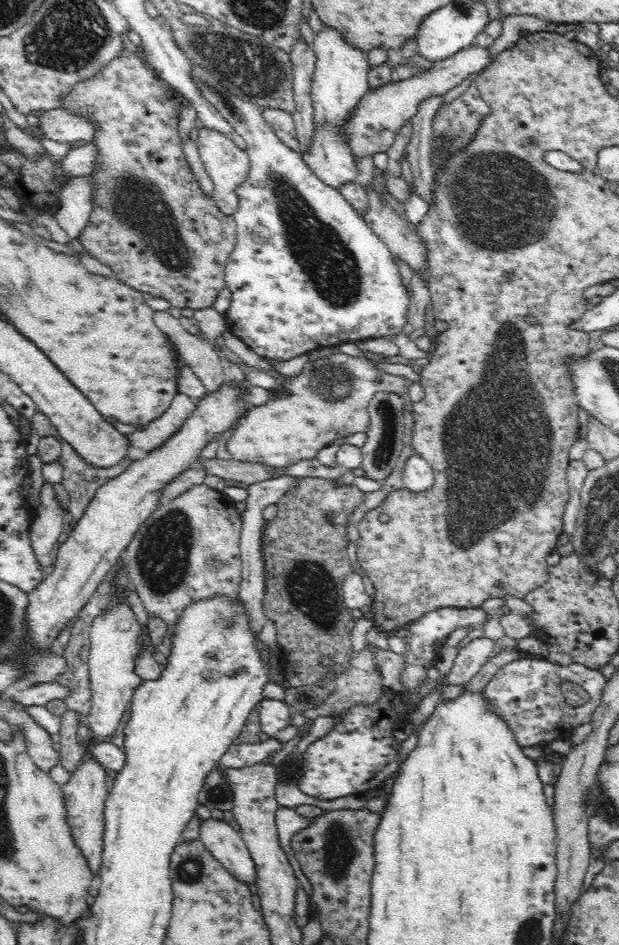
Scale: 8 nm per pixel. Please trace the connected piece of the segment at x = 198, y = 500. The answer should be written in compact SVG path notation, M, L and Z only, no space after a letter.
M204 484L192 486L178 498L158 502L148 518L132 534L131 541L120 556L127 582L134 584L134 590L146 612L158 616L172 629L184 610L193 603L220 596L236 599L242 571L239 544L240 533L244 531L241 524L234 502L226 494Z

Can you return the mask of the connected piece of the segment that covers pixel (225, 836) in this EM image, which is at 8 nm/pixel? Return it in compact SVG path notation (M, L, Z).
M220 816L200 820L199 838L214 858L236 879L246 884L256 880L256 865L240 833Z

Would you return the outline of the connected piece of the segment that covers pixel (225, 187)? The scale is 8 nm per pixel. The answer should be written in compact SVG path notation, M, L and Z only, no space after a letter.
M203 127L196 130L196 146L200 160L210 177L212 188L207 195L217 204L217 207L224 215L232 214L238 209L239 200L236 194L236 187L244 182L247 176L249 158L244 150L240 149L232 140L228 139L221 132Z

